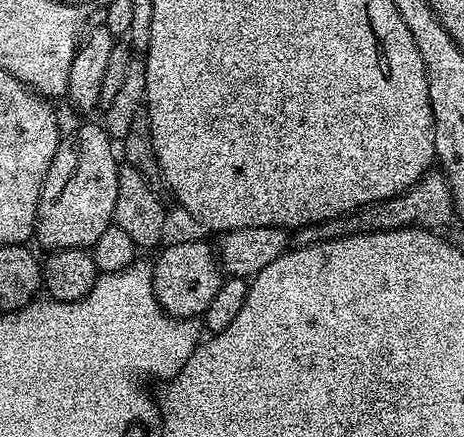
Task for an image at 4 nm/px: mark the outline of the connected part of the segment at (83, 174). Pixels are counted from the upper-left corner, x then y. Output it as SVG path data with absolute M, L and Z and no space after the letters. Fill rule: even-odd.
M98 123L82 125L59 140L40 195L36 222L36 241L47 245L47 250L90 249L113 222L120 161L115 146L110 145L111 137Z

